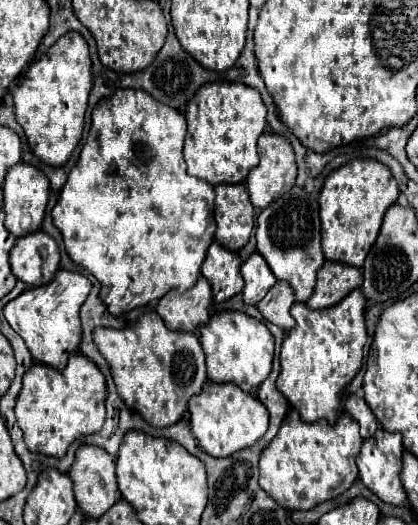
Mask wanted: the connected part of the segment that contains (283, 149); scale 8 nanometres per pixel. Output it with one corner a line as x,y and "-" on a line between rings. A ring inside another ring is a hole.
265,132
259,138
259,156
261,162
257,168
253,168
247,176
247,188
249,188
249,196
255,208
265,210
269,204
273,204
273,200
281,198
285,192
289,192
295,186
295,176
297,176
297,164
295,164
295,152
289,144
289,140
285,136
279,136
275,132

